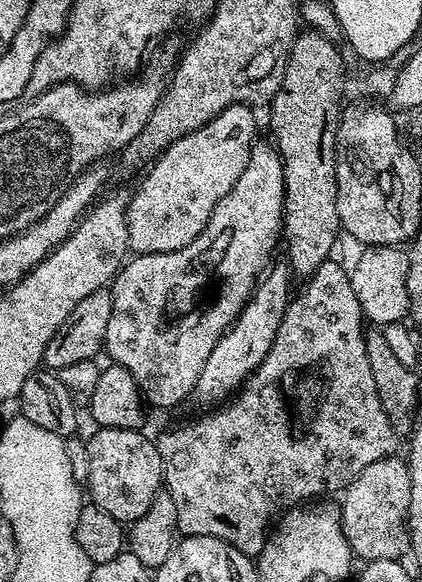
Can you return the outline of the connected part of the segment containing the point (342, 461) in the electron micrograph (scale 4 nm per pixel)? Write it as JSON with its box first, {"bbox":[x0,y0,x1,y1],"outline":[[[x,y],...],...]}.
{"bbox":[157,258,397,557],"outline":[[[332,258],[321,262],[321,266],[317,266],[315,273],[306,281],[307,289],[304,290],[303,296],[292,295],[285,310],[285,318],[281,318],[281,326],[277,326],[277,338],[273,338],[273,346],[269,346],[269,354],[265,354],[255,372],[242,382],[238,391],[230,397],[229,403],[214,410],[207,410],[200,420],[195,420],[192,424],[179,424],[176,428],[169,429],[157,440],[159,457],[163,463],[163,484],[165,491],[173,498],[173,506],[177,506],[177,526],[183,536],[221,538],[241,550],[241,554],[258,557],[263,542],[269,535],[271,516],[278,517],[284,510],[326,497],[323,496],[326,492],[342,493],[351,480],[357,478],[367,466],[396,451],[394,448],[397,437],[393,426],[389,426],[389,418],[385,418],[385,410],[373,382],[373,370],[369,370],[369,354],[365,354],[365,317],[357,302],[357,294],[353,294],[351,273],[346,267],[342,268],[337,260]]]}

